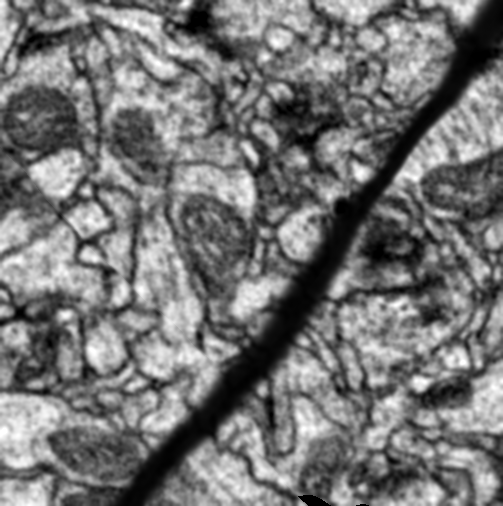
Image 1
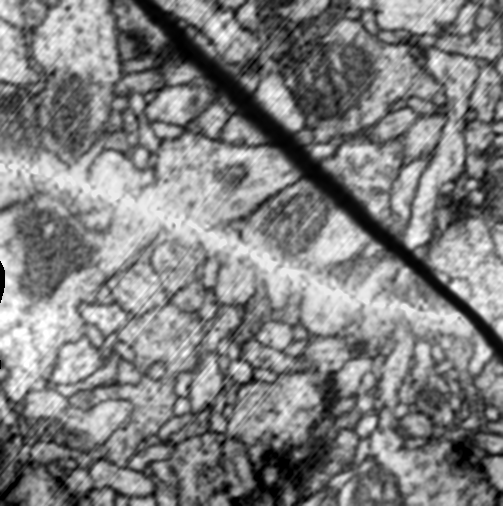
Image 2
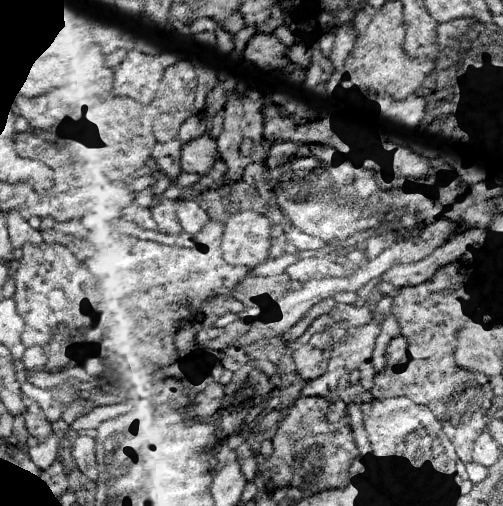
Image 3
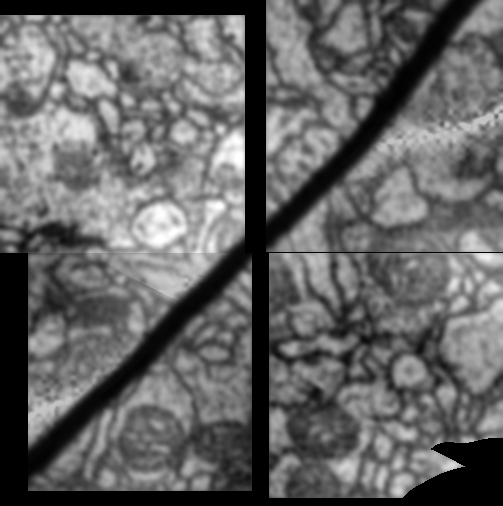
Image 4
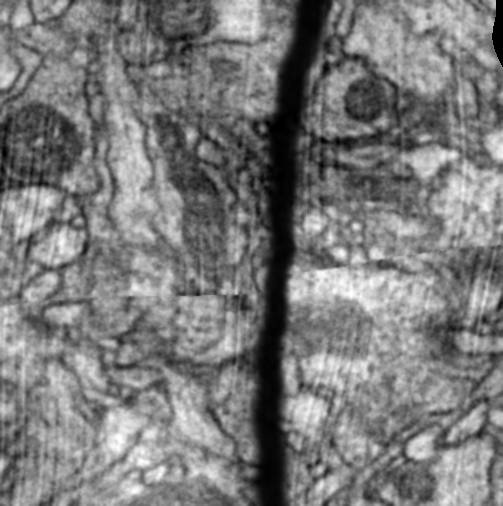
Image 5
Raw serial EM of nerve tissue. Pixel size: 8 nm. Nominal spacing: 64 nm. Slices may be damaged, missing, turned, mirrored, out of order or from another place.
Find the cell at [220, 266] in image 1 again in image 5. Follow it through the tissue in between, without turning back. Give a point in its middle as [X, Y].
[193, 198]

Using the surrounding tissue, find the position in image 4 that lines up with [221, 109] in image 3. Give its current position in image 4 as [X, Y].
[232, 126]

